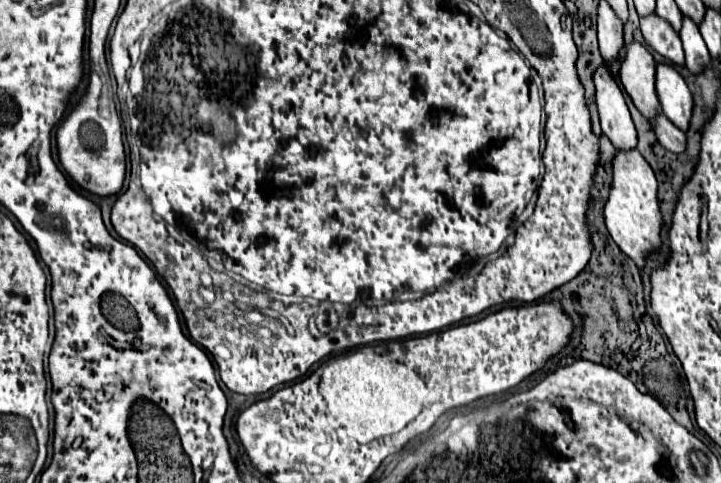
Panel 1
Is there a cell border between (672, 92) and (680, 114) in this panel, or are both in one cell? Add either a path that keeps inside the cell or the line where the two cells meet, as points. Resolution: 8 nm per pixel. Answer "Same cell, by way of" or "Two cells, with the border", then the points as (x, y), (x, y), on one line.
Same cell, by way of (672, 103)

